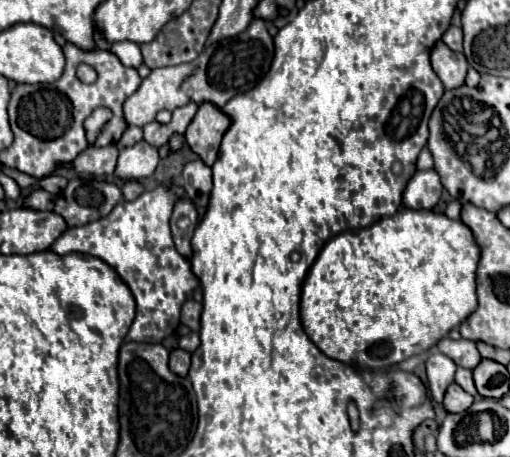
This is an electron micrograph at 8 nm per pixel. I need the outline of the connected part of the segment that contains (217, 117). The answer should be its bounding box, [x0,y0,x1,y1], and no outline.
[186,102,230,166]

